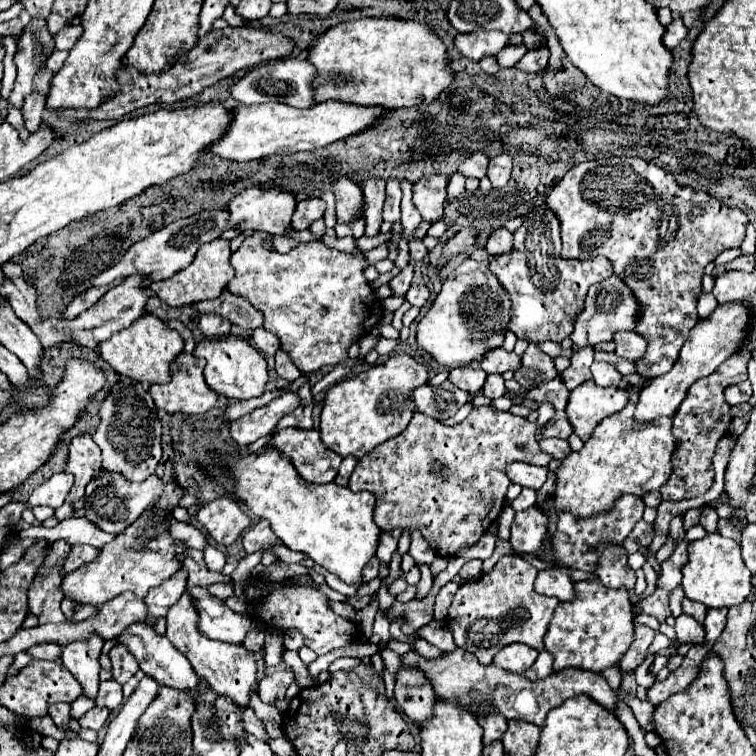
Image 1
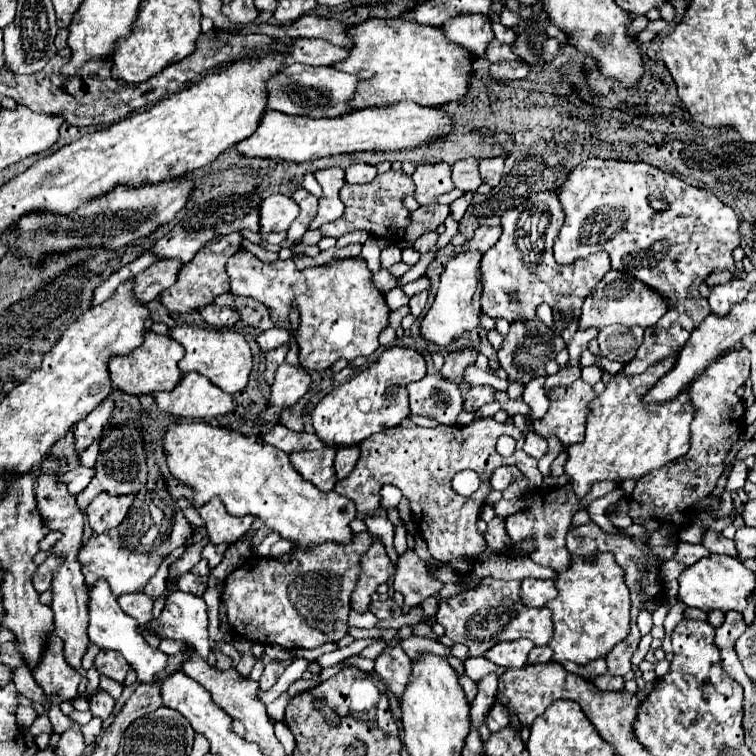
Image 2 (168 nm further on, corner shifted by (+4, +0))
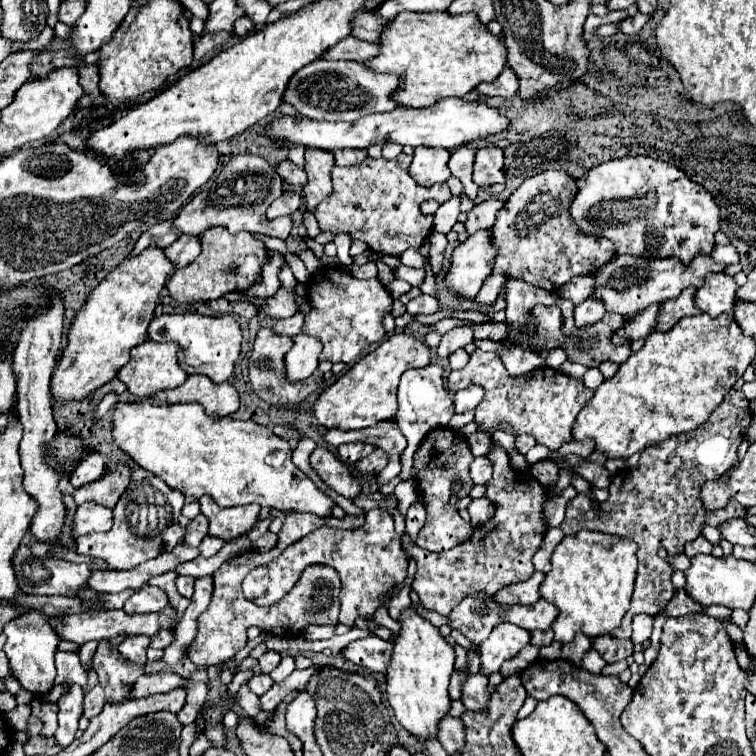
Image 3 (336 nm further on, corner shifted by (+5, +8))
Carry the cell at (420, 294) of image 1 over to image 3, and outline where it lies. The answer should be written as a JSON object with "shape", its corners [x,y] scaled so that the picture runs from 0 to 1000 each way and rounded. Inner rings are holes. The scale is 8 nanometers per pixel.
{"shape":[[[556,389],[553,394],[542,397],[537,410],[542,415],[574,415],[579,410],[579,399],[571,394],[571,392],[563,392],[563,389]]]}

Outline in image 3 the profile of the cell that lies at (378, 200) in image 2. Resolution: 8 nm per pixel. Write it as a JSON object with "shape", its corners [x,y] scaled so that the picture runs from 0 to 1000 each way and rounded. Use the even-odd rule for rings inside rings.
{"shape":[[[529,204],[524,212],[492,212],[484,209],[474,220],[442,222],[439,241],[442,254],[421,270],[415,280],[426,307],[460,307],[468,317],[481,317],[500,336],[529,339],[540,328],[553,328],[571,304],[571,286],[556,283],[561,265],[577,262],[579,267],[595,265],[593,243],[574,243],[569,249],[556,246],[540,228],[542,206]]]}

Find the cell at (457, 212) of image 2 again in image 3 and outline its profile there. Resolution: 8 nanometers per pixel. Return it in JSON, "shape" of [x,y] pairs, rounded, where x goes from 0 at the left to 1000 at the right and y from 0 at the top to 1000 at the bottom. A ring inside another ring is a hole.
{"shape":[[[598,259],[574,283],[574,304],[577,307],[585,307],[585,310],[593,310],[595,302],[603,296],[606,283],[608,283],[608,262],[606,259]]]}

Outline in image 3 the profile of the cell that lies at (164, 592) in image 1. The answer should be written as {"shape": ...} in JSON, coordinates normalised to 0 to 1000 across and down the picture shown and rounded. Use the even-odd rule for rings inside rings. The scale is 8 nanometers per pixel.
{"shape":[[[265,680],[246,698],[246,712],[243,712],[246,722],[262,722],[267,717],[267,712],[272,709],[272,704],[275,704],[275,688]]]}

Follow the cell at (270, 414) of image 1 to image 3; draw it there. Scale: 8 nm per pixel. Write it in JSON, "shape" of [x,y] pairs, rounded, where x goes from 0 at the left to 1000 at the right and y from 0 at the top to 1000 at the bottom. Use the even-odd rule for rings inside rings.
{"shape":[[[394,442],[389,447],[389,458],[384,460],[384,466],[376,474],[378,503],[399,505],[399,503],[410,500],[410,495],[415,495],[421,487],[423,466],[426,466],[426,455],[421,452],[421,447]]]}

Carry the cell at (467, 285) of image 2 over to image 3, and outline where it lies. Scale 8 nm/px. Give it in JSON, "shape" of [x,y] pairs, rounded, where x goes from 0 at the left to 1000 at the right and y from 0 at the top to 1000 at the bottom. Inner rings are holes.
{"shape":[[[635,304],[601,328],[595,354],[587,365],[587,381],[593,386],[619,399],[630,394],[635,378],[653,352],[656,331],[648,323],[648,307]]]}

